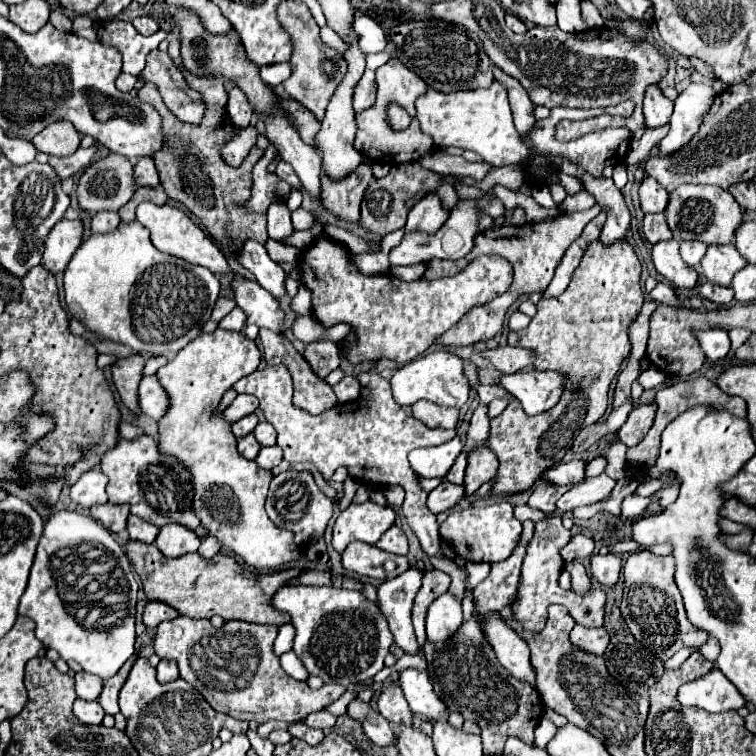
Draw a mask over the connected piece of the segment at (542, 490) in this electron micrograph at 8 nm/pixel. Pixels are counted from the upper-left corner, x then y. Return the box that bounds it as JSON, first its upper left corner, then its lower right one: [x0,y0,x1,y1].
[529,479,559,513]

